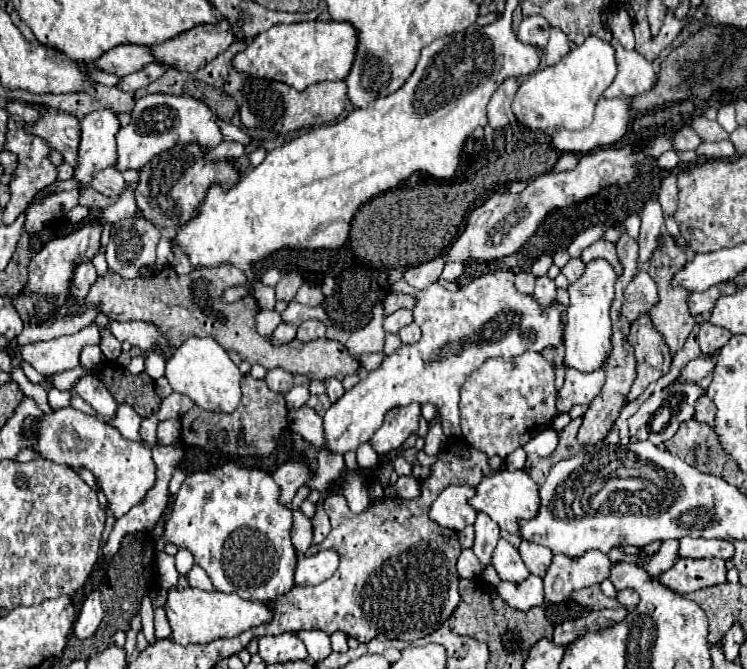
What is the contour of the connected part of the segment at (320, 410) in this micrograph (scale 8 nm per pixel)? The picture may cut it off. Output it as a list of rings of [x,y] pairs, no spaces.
[[[321,394],[321,396],[311,396],[309,400],[307,400],[307,406],[311,406],[319,416],[323,416],[327,410],[329,410],[329,406],[331,406],[331,400],[329,400],[329,396],[327,394]]]

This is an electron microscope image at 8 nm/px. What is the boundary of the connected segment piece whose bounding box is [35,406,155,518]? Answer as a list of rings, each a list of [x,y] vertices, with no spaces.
[[[67,406],[53,414],[45,414],[37,428],[41,434],[35,446],[39,456],[57,464],[67,464],[73,470],[79,470],[81,466],[89,468],[99,478],[101,490],[105,492],[115,518],[121,518],[131,510],[131,506],[139,504],[147,496],[147,490],[155,484],[155,464],[151,450],[141,442],[125,440],[117,428],[95,416]]]

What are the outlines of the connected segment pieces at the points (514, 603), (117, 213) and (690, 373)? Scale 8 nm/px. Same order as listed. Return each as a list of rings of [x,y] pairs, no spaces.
[[[531,574],[519,584],[499,582],[495,590],[511,608],[529,610],[533,606],[543,606],[543,580],[539,576]]]
[[[127,186],[123,194],[117,198],[117,202],[105,208],[97,218],[101,218],[101,222],[111,222],[111,224],[117,220],[125,220],[125,218],[137,218],[137,204],[135,204],[133,190]]]
[[[699,356],[699,358],[691,360],[683,368],[679,380],[683,380],[683,382],[697,382],[701,388],[709,388],[709,382],[713,378],[713,368],[715,368],[715,358],[713,356],[705,356],[705,358]]]

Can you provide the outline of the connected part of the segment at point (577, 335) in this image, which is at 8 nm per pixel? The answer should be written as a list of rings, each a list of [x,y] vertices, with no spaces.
[[[593,260],[585,266],[583,274],[569,286],[569,310],[565,326],[565,364],[581,372],[597,370],[605,364],[607,352],[611,350],[611,318],[609,308],[615,296],[617,274],[607,260]]]

